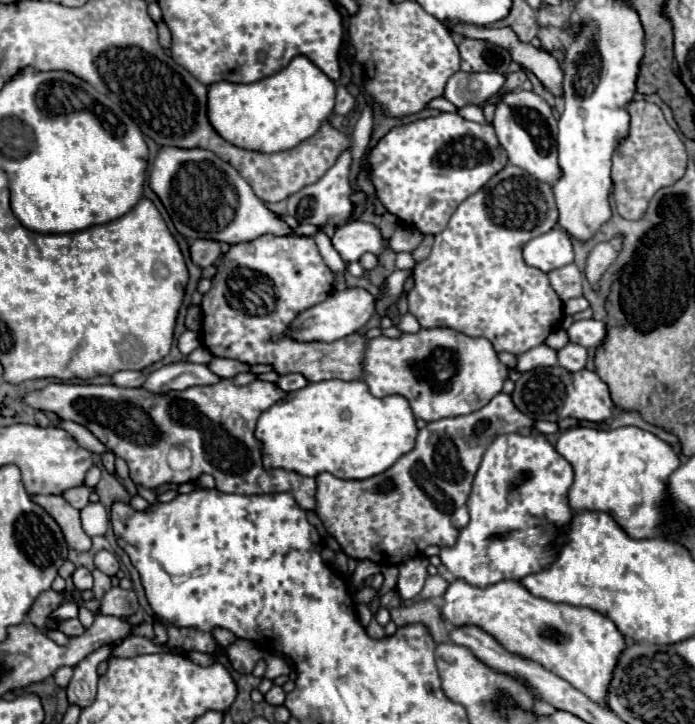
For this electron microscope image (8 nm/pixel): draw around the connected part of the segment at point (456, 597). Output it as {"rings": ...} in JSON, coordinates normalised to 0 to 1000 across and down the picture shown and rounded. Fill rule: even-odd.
{"rings":[[[652,801],[637,820],[635,851],[652,865],[683,862],[695,867],[729,901],[778,917],[862,972],[871,972],[879,928],[899,895],[896,876],[873,851],[850,840],[773,826],[744,801],[724,801],[706,807],[706,812],[683,812],[669,801]]]}

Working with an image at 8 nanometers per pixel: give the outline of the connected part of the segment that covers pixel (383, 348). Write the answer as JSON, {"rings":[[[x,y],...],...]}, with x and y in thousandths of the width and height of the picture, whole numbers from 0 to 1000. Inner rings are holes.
{"rings":[[[606,453],[600,461],[580,461],[571,470],[545,464],[531,470],[528,489],[525,489],[525,528],[534,544],[545,550],[563,547],[563,544],[586,550],[597,577],[606,577],[612,583],[635,580],[643,575],[666,575],[695,564],[712,544],[721,541],[729,517],[732,517],[729,506],[715,497],[715,489],[704,475],[704,470],[681,467],[681,464],[655,459],[649,453],[623,453],[623,456]]]}

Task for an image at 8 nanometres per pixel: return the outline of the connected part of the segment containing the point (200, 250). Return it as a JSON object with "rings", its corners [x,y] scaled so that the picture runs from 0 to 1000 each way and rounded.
{"rings":[[[278,331],[272,340],[272,354],[283,370],[298,370],[318,354],[315,334],[309,334],[309,331]]]}

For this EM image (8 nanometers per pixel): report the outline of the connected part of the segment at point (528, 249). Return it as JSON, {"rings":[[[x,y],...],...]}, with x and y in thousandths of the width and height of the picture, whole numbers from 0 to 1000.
{"rings":[[[796,315],[793,320],[778,323],[755,337],[753,359],[761,367],[770,367],[781,376],[793,376],[799,370],[822,365],[824,362],[822,329],[810,318]]]}

